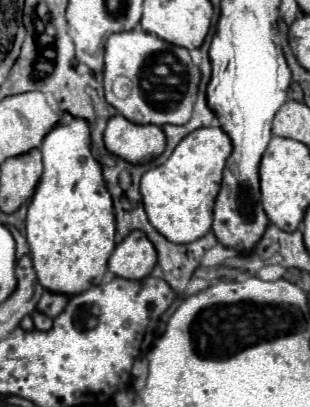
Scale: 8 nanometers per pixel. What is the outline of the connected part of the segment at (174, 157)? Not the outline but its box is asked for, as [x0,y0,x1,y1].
[140,128,232,244]

